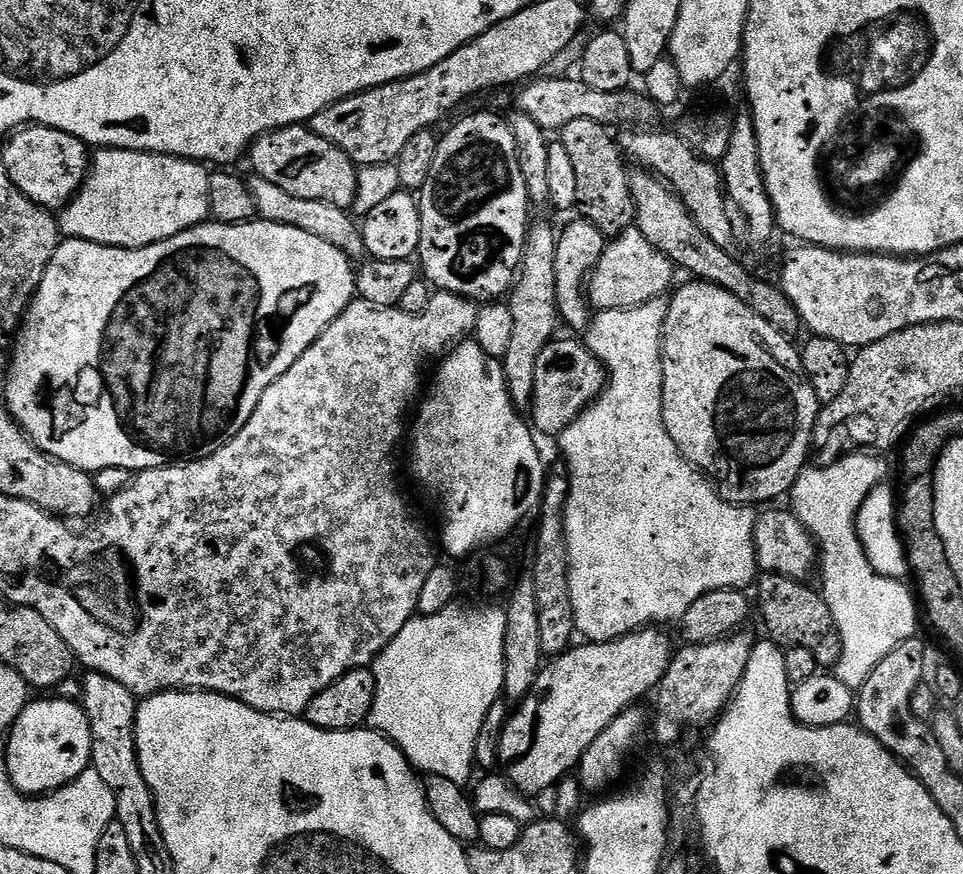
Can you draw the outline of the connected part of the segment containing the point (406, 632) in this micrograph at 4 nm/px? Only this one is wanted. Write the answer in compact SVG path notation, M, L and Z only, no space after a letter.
M458 606L448 607L441 610L440 613L429 616L417 614L408 620L406 626L402 626L402 630L398 630L396 637L380 651L380 655L376 657L370 670L376 676L376 701L368 715L367 727L392 741L399 748L400 753L407 758L413 769L421 773L424 771L424 774L428 776L450 778L450 782L461 786L467 785L466 782L471 778L472 770L474 771L475 744L478 742L479 731L482 730L483 720L496 700L501 699L504 690L504 653L500 650L492 652L492 644L488 641L487 614L479 612L476 608L458 608Z

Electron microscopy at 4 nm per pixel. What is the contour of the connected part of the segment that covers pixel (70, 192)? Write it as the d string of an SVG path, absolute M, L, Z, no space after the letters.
M34 124L11 133L6 143L2 162L6 166L6 174L10 174L10 182L14 182L30 202L47 212L63 212L88 179L90 148L79 136L48 128L45 124Z

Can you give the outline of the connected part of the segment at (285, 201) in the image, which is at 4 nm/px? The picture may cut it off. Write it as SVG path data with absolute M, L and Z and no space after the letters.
M255 174L249 175L249 177L246 180L248 193L252 196L256 207L256 216L259 219L269 220L282 226L294 226L298 230L306 230L306 234L314 234L318 238L330 242L330 246L338 246L338 250L342 250L349 258L365 255L364 243L360 237L357 221L352 221L345 209L330 206L330 202L314 202L306 198L294 198L294 194L286 194L286 190L274 186L274 182L266 182L266 178Z

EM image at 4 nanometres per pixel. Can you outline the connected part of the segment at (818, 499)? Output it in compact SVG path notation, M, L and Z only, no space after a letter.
M845 454L832 464L815 466L816 468L805 467L794 482L790 493L791 511L795 512L802 526L806 526L806 530L816 542L818 576L820 572L820 580L824 583L822 595L826 606L830 606L830 614L834 614L834 622L840 635L840 657L834 675L847 688L853 690L859 690L874 670L874 666L878 666L878 662L882 662L882 658L886 658L890 650L894 650L902 642L911 640L917 635L918 604L914 599L913 589L907 583L878 574L868 561L868 556L856 533L856 516L860 512L862 502L874 489L881 487L883 480L880 479L888 472L887 466L879 459L883 460L876 454Z

